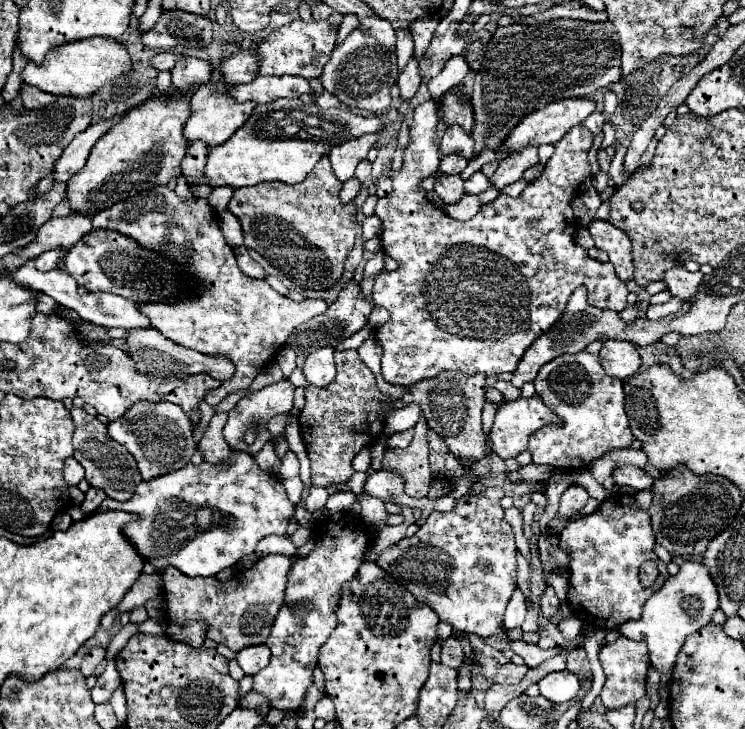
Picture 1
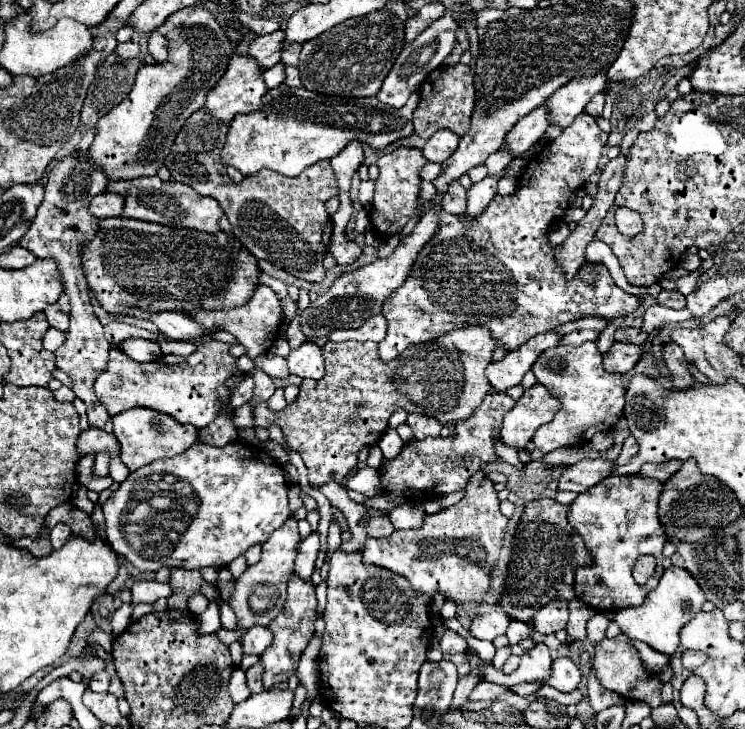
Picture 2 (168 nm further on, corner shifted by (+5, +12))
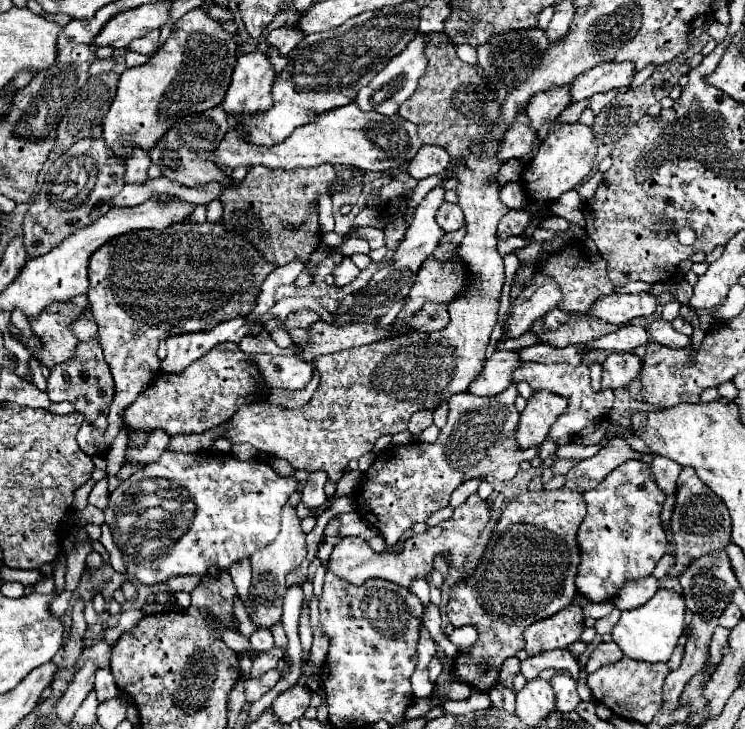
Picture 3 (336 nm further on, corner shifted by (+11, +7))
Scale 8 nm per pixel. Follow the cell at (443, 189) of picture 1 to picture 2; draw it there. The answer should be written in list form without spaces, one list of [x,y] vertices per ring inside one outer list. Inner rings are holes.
[[[459,182],[451,184],[451,188],[447,190],[447,196],[443,196],[443,210],[455,216],[461,216],[467,210],[465,188]]]

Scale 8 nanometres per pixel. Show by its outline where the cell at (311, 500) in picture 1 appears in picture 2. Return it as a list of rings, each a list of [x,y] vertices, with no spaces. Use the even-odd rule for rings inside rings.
[[[195,442],[183,454],[151,462],[131,472],[119,490],[114,491],[103,504],[103,514],[107,522],[107,542],[111,548],[137,570],[155,572],[163,566],[185,570],[201,570],[205,566],[225,568],[237,556],[247,552],[247,548],[265,544],[271,532],[277,530],[291,512],[287,508],[287,480],[273,458],[241,442],[233,442],[223,448]],[[152,474],[179,476],[181,480],[187,480],[197,494],[197,504],[195,500],[193,504],[187,504],[185,500],[185,508],[181,508],[181,502],[179,508],[173,510],[173,552],[131,550],[123,538],[123,528],[119,528],[119,516],[127,500],[131,500],[135,480],[143,480],[143,476]]]

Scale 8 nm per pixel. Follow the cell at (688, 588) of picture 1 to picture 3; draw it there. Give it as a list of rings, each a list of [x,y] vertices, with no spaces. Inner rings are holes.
[[[659,589],[645,605],[621,613],[621,619],[613,627],[613,641],[621,647],[625,657],[659,663],[669,661],[683,629],[685,629],[685,599],[673,589]]]

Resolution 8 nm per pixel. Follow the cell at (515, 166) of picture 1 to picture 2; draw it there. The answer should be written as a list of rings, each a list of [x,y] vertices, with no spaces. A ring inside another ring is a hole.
[[[545,106],[535,108],[535,112],[529,112],[527,116],[523,116],[523,120],[519,120],[519,124],[515,124],[515,128],[511,130],[511,136],[507,136],[507,144],[513,152],[513,156],[521,156],[523,152],[527,152],[549,128],[549,110]]]

